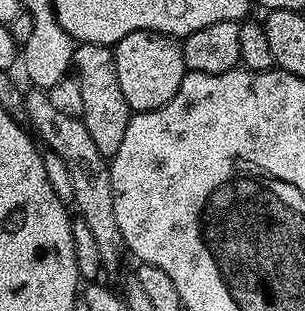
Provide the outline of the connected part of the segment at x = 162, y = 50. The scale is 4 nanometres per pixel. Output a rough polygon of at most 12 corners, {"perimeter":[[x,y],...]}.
{"perimeter":[[133,31],[113,46],[117,83],[133,111],[169,103],[183,47]]}

